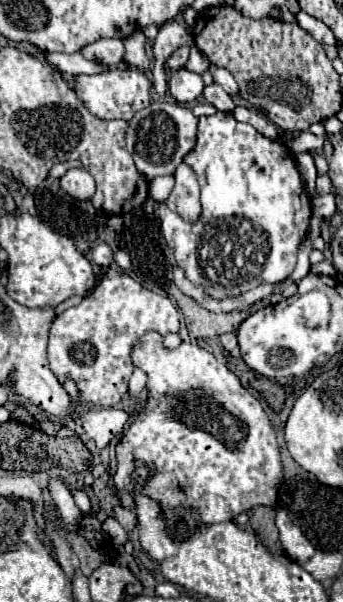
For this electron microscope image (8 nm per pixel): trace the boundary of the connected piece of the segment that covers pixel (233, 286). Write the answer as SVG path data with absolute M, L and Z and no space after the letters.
M217 111L215 115L199 117L195 149L183 161L195 171L201 185L203 217L197 223L187 223L175 211L169 211L165 201L159 203L157 217L167 243L173 247L173 257L183 267L187 279L203 285L215 299L241 295L259 283L275 285L285 281L295 269L297 249L307 235L311 219L311 201L303 191L303 181L289 147L277 139L263 137L249 123L239 123L231 113Z

